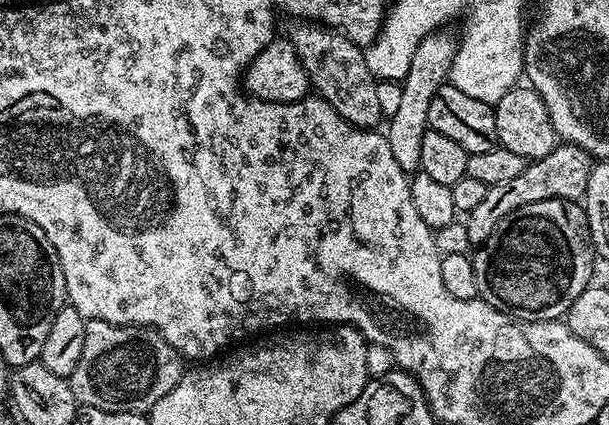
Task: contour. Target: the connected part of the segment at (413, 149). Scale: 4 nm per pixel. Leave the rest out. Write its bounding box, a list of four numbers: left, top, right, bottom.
[386,32,457,175]

